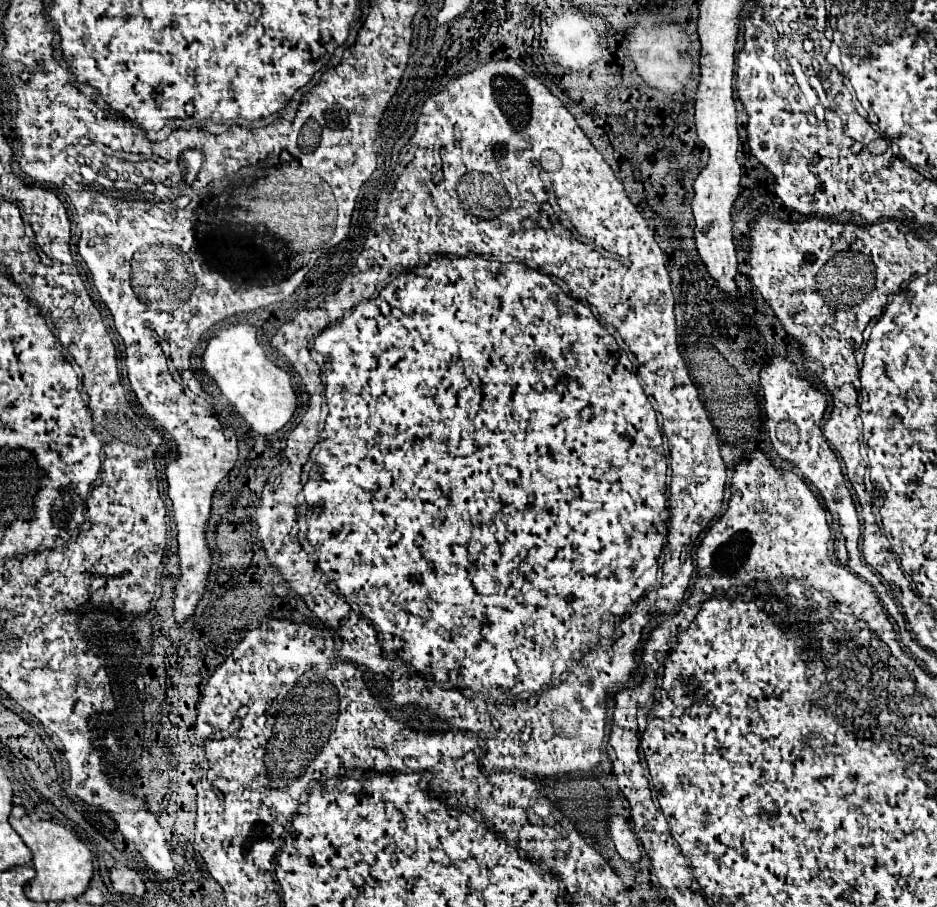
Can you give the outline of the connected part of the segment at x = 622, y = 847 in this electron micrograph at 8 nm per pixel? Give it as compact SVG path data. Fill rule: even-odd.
M612 815L608 821L610 821L610 825L608 825L610 839L612 839L618 855L628 863L638 865L642 855L640 855L640 845L638 845L638 839L634 835L630 821L622 815Z

